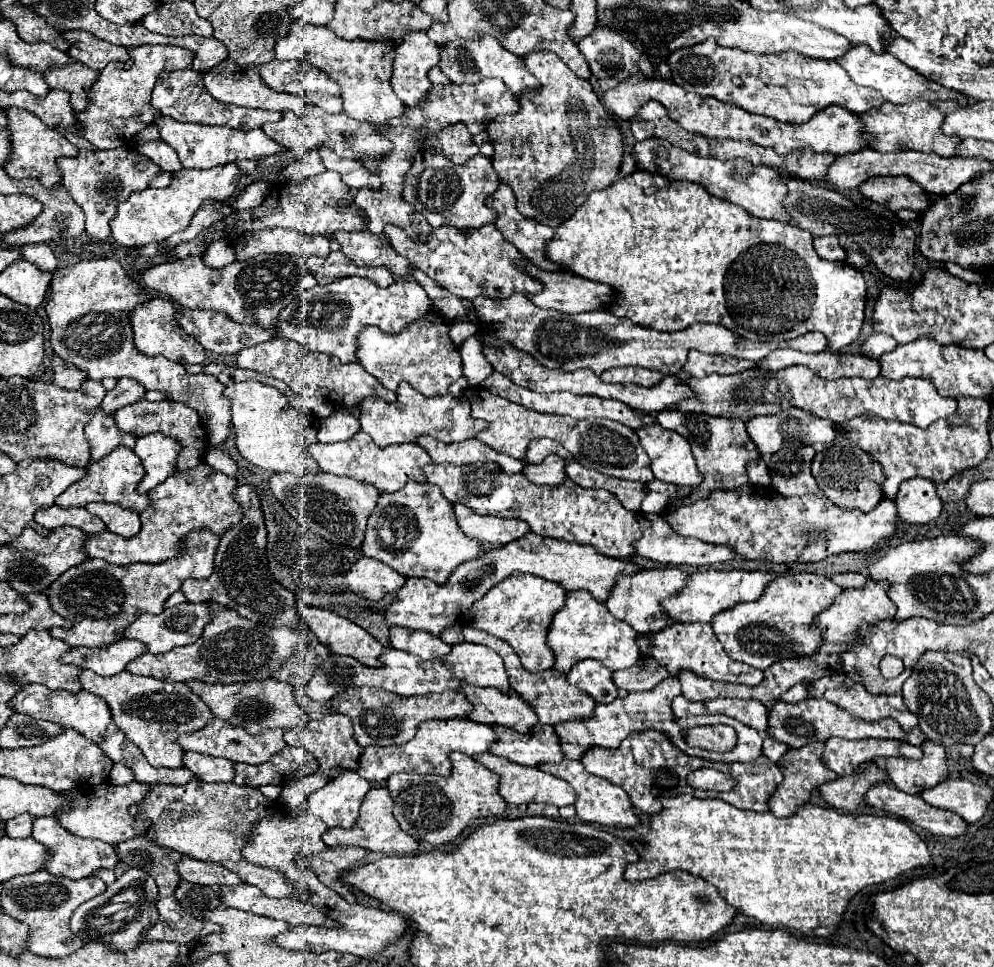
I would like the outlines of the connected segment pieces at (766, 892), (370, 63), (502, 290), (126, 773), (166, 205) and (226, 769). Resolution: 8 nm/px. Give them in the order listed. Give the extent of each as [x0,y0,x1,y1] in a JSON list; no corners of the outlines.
[[628,795,932,937],[276,21,404,123],[386,225,542,299],[110,763,134,785],[110,163,242,247],[184,751,234,783]]

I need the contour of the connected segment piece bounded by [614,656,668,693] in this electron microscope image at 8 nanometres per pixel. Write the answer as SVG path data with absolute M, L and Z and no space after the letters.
M646 656L646 660L640 660L634 667L616 671L614 673L614 683L620 689L626 691L648 691L654 689L662 679L666 679L664 667L660 667L652 657Z

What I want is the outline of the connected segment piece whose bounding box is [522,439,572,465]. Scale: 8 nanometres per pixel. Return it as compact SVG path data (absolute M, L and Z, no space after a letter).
M534 439L534 441L530 443L530 447L528 447L528 451L526 451L526 457L524 457L522 461L524 461L526 465L538 465L538 463L542 463L542 461L546 459L546 455L550 455L550 453L554 453L554 455L566 459L566 461L572 459L572 455L570 455L562 445L558 445L558 443L550 441L550 439Z

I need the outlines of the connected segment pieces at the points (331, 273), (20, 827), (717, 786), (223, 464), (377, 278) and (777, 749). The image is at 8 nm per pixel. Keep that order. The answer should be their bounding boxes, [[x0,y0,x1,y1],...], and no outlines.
[[308,251,350,285],[6,815,32,839],[688,769,736,791],[204,449,238,477],[352,267,394,287],[762,735,790,761]]

